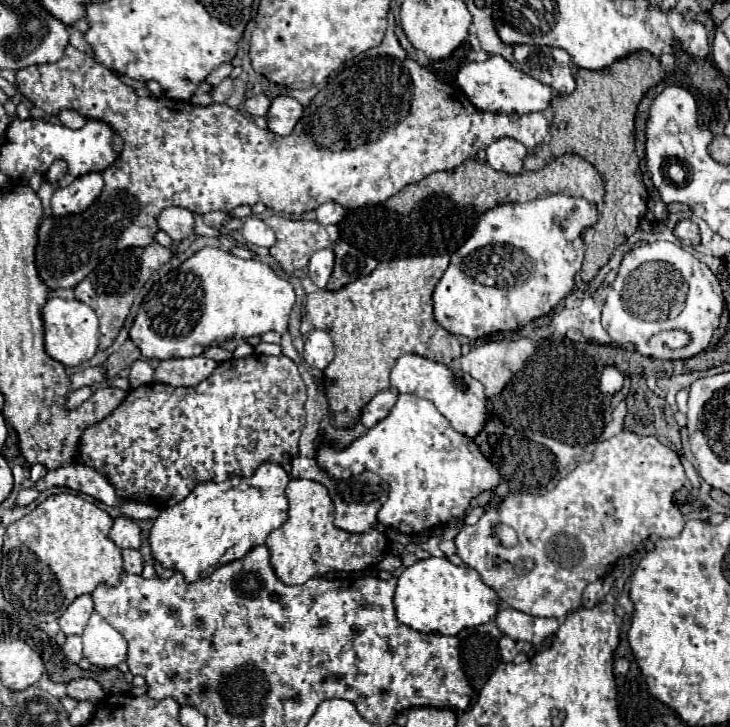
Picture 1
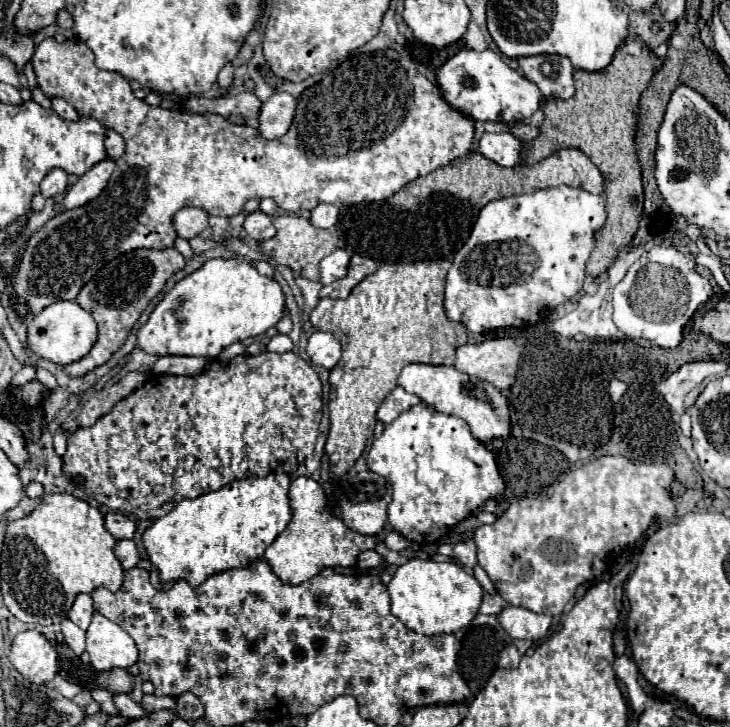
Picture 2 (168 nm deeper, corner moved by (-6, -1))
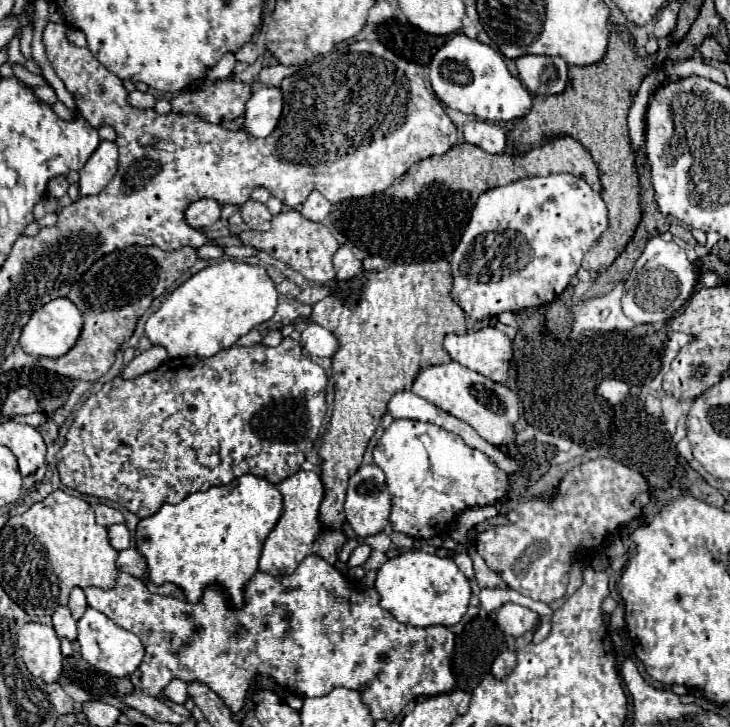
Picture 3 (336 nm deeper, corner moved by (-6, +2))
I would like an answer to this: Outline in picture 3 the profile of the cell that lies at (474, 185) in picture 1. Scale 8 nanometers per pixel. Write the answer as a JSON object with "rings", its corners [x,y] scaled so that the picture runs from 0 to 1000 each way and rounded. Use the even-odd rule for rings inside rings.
{"rings":[[[770,187],[715,215],[668,212],[641,195],[619,201],[611,212],[589,215],[551,239],[532,261],[501,270],[477,272],[455,283],[449,303],[482,336],[490,355],[521,352],[532,360],[595,360],[619,349],[644,303],[652,272],[674,259],[704,250],[707,245],[745,242],[756,237],[784,237],[822,261],[819,231],[808,209],[786,190]]]}

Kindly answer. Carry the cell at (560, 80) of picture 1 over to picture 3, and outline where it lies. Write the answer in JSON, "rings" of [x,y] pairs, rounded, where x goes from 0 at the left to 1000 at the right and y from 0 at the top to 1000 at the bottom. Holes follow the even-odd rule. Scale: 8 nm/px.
{"rings":[[[721,74],[707,83],[710,107],[726,129],[767,129],[778,113],[778,88],[764,77]]]}

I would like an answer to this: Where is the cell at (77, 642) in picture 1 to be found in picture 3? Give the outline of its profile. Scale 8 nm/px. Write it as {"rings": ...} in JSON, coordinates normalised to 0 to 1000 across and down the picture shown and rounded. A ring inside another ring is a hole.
{"rings":[[[79,834],[71,845],[71,861],[82,878],[104,880],[104,853],[90,834]]]}

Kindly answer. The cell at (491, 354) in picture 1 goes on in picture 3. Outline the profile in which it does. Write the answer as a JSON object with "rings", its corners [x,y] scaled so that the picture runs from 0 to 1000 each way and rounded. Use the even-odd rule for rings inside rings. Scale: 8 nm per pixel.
{"rings":[[[663,448],[633,462],[614,459],[605,476],[622,498],[677,525],[693,525],[701,495],[701,470],[682,451]]]}

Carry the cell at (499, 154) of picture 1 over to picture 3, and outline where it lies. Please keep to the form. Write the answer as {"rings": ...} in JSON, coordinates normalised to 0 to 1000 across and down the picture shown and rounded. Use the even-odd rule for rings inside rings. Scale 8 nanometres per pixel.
{"rings":[[[644,165],[633,176],[636,193],[671,209],[671,212],[688,212],[693,204],[693,184],[679,173],[660,165]]]}

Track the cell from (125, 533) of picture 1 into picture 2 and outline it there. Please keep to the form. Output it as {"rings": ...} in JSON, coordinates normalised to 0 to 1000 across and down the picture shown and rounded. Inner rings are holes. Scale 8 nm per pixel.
{"rings":[[[148,706],[145,708],[145,728],[153,733],[156,741],[181,741],[186,733],[186,719],[167,706]]]}

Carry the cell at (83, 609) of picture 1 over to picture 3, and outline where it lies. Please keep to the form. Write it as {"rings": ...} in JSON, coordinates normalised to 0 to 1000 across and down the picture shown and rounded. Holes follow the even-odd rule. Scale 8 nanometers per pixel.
{"rings":[[[101,809],[101,812],[96,814],[93,836],[96,836],[101,853],[107,853],[107,850],[115,845],[115,839],[121,836],[121,831],[118,831],[118,820],[115,820],[115,812],[112,812],[112,809]]]}

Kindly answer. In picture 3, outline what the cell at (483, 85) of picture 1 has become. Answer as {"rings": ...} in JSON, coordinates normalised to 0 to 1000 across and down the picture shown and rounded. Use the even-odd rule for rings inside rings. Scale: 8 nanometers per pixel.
{"rings":[[[619,47],[614,58],[600,66],[589,85],[589,113],[597,132],[614,149],[668,168],[715,162],[729,146],[726,127],[696,99],[688,76],[660,58],[641,52],[638,47]]]}

